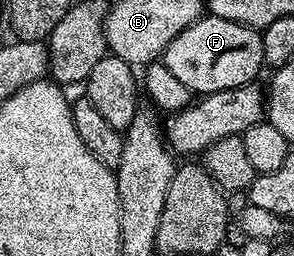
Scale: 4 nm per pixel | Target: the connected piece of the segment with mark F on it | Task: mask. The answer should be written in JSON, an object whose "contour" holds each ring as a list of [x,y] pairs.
{"contour":[[[203,16],[197,22],[193,22],[172,44],[168,44],[164,55],[166,67],[181,80],[195,95],[212,94],[222,89],[240,88],[241,85],[253,83],[258,77],[257,74],[264,70],[262,60],[262,35],[259,31],[253,30],[251,26],[241,26],[239,22]]]}

